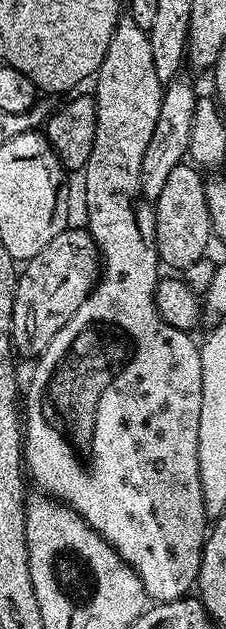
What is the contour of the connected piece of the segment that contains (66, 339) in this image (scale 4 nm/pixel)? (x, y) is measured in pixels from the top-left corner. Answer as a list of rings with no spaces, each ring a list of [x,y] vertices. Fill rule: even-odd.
[[[128,18],[118,19],[117,28],[113,31],[111,38],[111,46],[107,46],[107,54],[101,63],[101,69],[98,70],[95,77],[97,83],[97,92],[95,91],[95,99],[97,102],[97,121],[95,122],[95,142],[91,146],[91,158],[85,163],[83,175],[85,175],[85,208],[89,211],[89,221],[87,227],[89,233],[95,238],[95,242],[100,247],[103,253],[103,271],[100,280],[93,288],[93,293],[88,296],[83,302],[83,306],[79,306],[79,310],[75,310],[75,314],[71,318],[71,322],[67,322],[67,326],[63,326],[63,330],[59,330],[59,334],[55,334],[55,338],[51,338],[51,342],[43,349],[41,355],[36,357],[33,368],[33,377],[29,380],[29,390],[24,391],[23,394],[23,455],[27,467],[28,475],[43,488],[44,493],[50,494],[58,501],[65,503],[68,507],[73,508],[80,514],[80,516],[88,522],[118,553],[128,562],[134,570],[139,574],[139,578],[143,582],[145,592],[149,595],[150,601],[153,602],[168,602],[171,600],[180,600],[194,591],[197,575],[199,574],[199,566],[201,565],[201,555],[205,549],[205,538],[207,535],[207,517],[205,515],[205,499],[203,498],[203,486],[201,485],[201,478],[199,474],[199,410],[203,406],[203,366],[201,365],[201,350],[198,341],[192,340],[192,335],[189,332],[179,330],[175,326],[171,326],[157,313],[157,306],[155,297],[157,295],[157,282],[159,279],[159,257],[157,254],[157,235],[155,234],[155,214],[153,213],[154,205],[146,200],[141,194],[141,171],[143,170],[143,150],[147,150],[147,142],[151,142],[151,133],[155,130],[155,118],[159,118],[159,106],[161,105],[161,93],[163,91],[163,81],[159,78],[159,74],[155,74],[155,62],[151,62],[151,42],[149,41],[149,33],[146,29],[140,28],[134,20]]]

